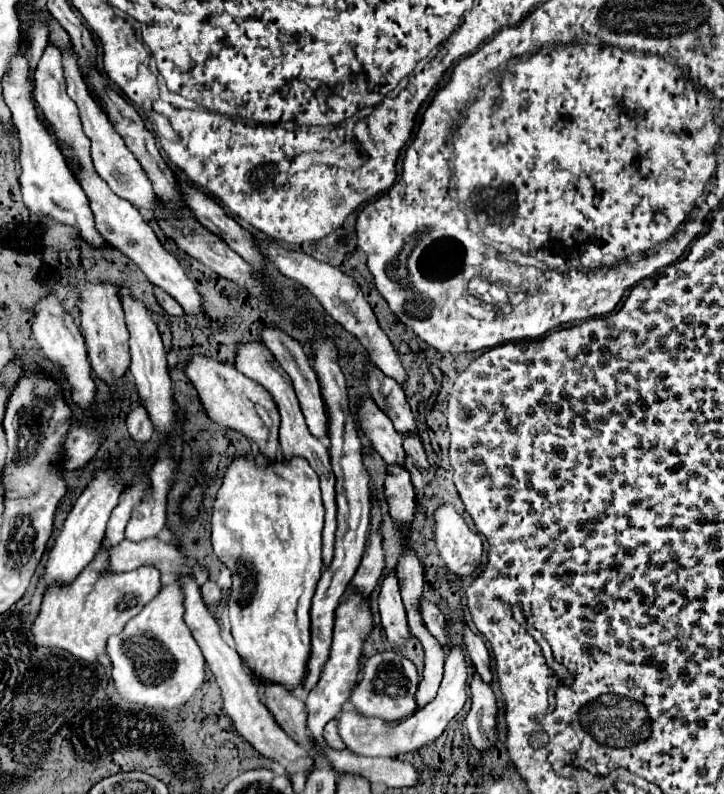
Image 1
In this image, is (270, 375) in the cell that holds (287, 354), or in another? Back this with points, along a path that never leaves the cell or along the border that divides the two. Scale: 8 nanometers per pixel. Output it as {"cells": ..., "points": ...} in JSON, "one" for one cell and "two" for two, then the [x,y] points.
{"cells":"two","points":[[262,341],[266,348],[275,356],[281,371],[284,371],[285,375],[288,375],[289,379],[292,380],[302,414],[305,418]]}

